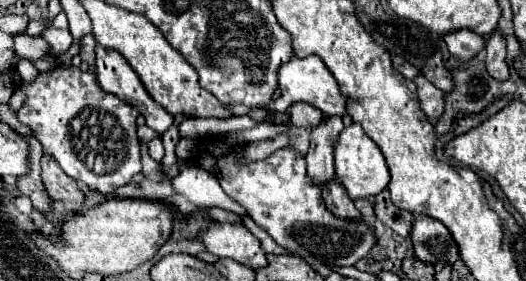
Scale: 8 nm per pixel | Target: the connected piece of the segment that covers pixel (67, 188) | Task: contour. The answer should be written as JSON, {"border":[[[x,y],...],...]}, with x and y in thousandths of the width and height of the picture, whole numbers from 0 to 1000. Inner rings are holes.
{"border":[[[84,552],[76,580],[80,580],[80,644],[84,644],[84,665],[95,687],[95,701],[103,715],[122,722],[125,765],[152,758],[160,744],[160,687],[148,665],[148,651],[137,630],[129,630],[125,616],[118,616],[118,601],[103,573],[103,559]]]}

